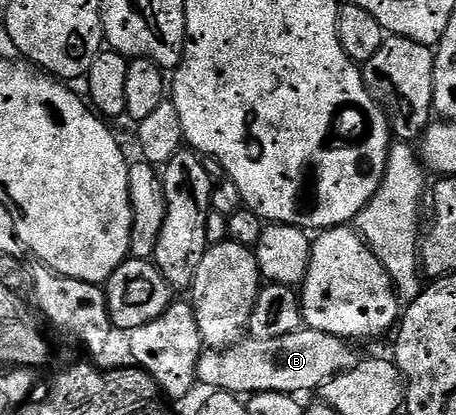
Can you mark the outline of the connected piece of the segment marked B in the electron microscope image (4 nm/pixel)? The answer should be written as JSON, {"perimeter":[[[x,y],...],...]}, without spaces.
{"perimeter":[[[299,329],[293,335],[281,335],[281,339],[244,339],[230,349],[207,349],[199,354],[199,362],[195,368],[195,376],[198,384],[208,385],[208,390],[222,391],[236,395],[250,395],[253,393],[289,393],[292,395],[304,395],[322,390],[333,378],[349,371],[359,364],[360,354],[355,354],[355,349],[350,340],[329,335],[325,331]]]}

